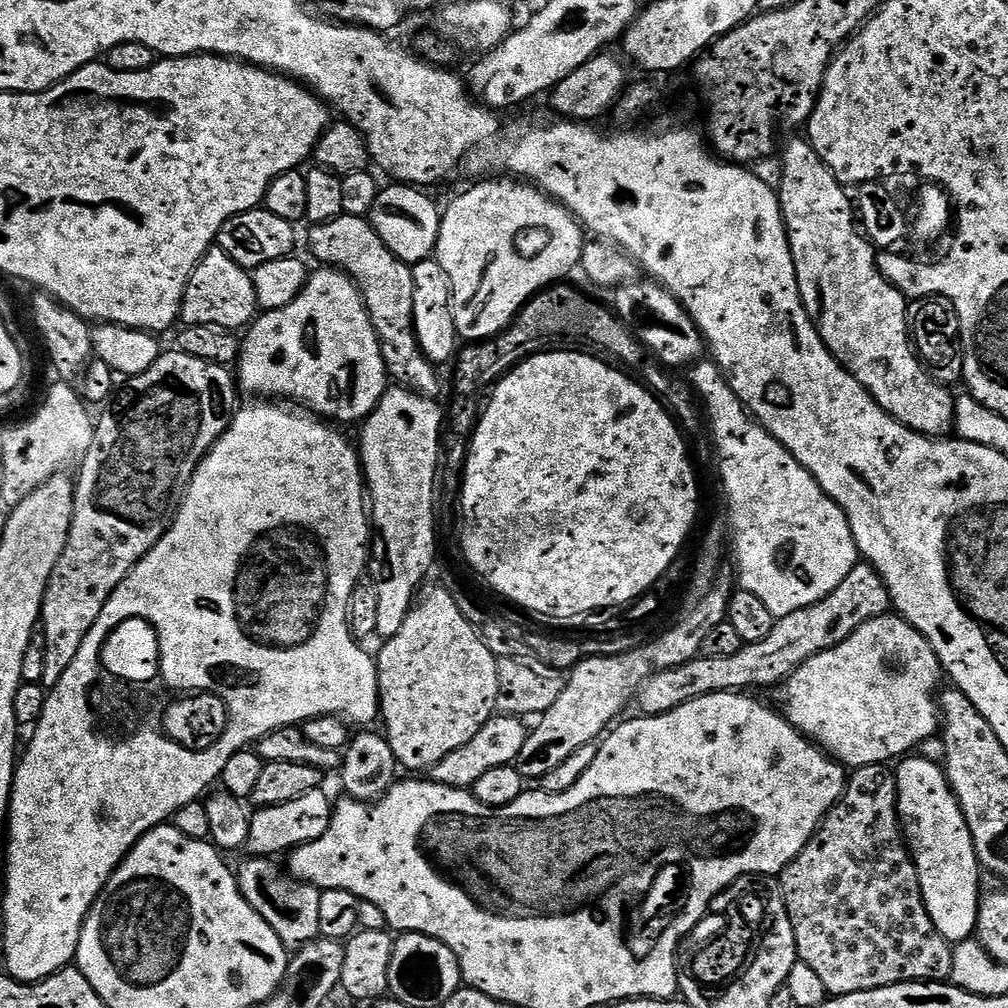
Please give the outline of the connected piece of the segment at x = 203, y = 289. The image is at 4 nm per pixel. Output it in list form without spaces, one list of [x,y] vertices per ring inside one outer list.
[[[219,246],[209,248],[206,255],[196,263],[192,277],[188,280],[184,301],[180,307],[180,320],[185,325],[201,324],[244,330],[257,315],[258,305],[251,271],[238,266],[238,262],[234,262],[234,258],[230,258],[230,254],[226,254]]]

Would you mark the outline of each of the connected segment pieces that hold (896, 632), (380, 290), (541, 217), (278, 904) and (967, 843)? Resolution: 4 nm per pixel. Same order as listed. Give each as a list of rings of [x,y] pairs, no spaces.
[[[887,614],[866,621],[840,645],[800,665],[775,689],[775,703],[813,744],[820,745],[845,769],[855,770],[867,764],[888,764],[907,757],[924,739],[937,735],[942,724],[938,703],[940,676],[942,680],[940,660],[925,636],[903,616]]]
[[[345,214],[334,218],[330,222],[311,225],[307,229],[308,248],[312,251],[312,256],[316,260],[321,260],[321,265],[330,268],[339,268],[347,276],[356,281],[356,286],[364,298],[364,305],[370,314],[372,329],[376,331],[376,337],[382,350],[384,364],[388,367],[388,375],[397,385],[410,388],[414,392],[420,393],[421,396],[439,397],[440,376],[437,365],[426,358],[422,346],[416,337],[414,330],[414,274],[412,265],[406,263],[402,258],[382,242],[382,238],[375,232],[374,226],[368,218],[363,215],[351,216]]]
[[[516,178],[484,180],[468,188],[440,217],[434,259],[446,270],[452,287],[452,313],[457,337],[464,342],[490,340],[500,335],[516,313],[545,288],[563,281],[584,253],[586,232],[579,220],[546,192]]]
[[[253,856],[244,858],[240,868],[235,869],[236,881],[242,890],[242,898],[262,914],[262,922],[278,934],[284,947],[289,950],[299,950],[306,944],[313,944],[321,939],[320,915],[318,902],[321,889],[313,884],[304,884],[300,880],[293,880],[283,867],[276,865],[275,859],[267,856]]]
[[[912,754],[901,759],[894,771],[898,790],[896,810],[908,851],[916,863],[926,910],[938,934],[949,945],[971,940],[976,936],[976,919],[980,913],[982,869],[960,809],[960,799],[952,793],[947,771],[922,756]]]

